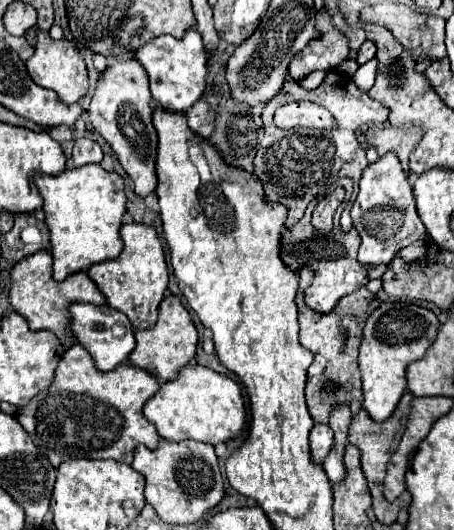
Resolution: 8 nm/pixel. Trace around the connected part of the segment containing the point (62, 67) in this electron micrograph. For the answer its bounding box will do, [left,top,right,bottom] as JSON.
[26,30,88,104]

